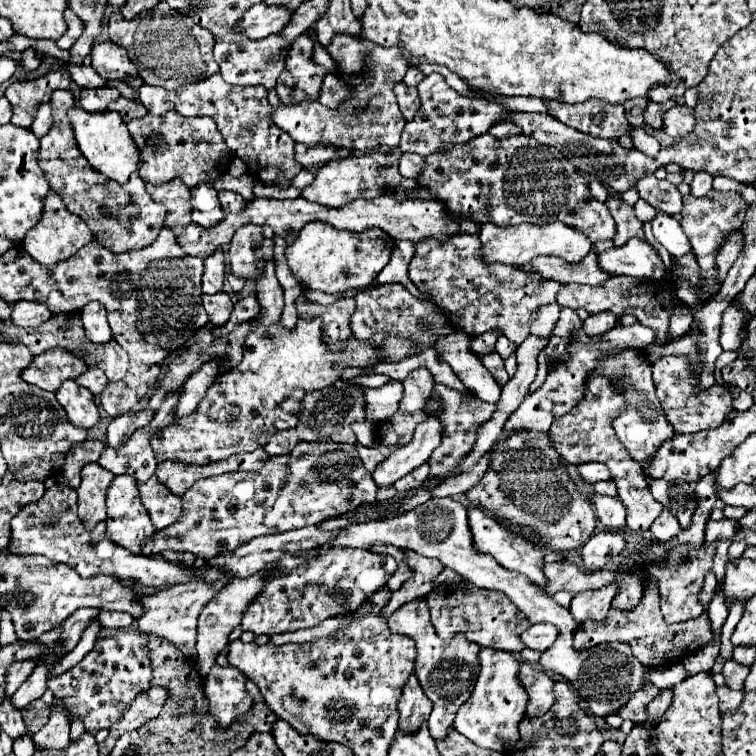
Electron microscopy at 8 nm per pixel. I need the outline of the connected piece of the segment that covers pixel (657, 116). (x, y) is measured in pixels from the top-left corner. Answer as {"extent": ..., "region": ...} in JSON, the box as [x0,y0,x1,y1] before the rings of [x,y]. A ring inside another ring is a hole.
{"extent":[645,100,675,130],"region":[[[669,100],[669,102],[661,102],[661,104],[657,104],[657,102],[649,102],[649,104],[647,104],[647,110],[645,110],[645,124],[651,126],[651,128],[655,128],[655,130],[659,130],[659,128],[663,126],[663,122],[661,122],[663,112],[669,110],[669,108],[673,108],[673,106],[675,106],[673,100]]]}

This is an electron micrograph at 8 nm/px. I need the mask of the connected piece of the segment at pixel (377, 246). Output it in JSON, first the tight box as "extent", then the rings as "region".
{"extent":[285,222,395,292],"region":[[[309,222],[305,228],[301,228],[297,240],[287,246],[285,256],[287,264],[293,270],[293,276],[307,284],[311,290],[323,290],[323,292],[347,292],[347,290],[363,290],[369,288],[377,274],[387,266],[391,260],[395,244],[379,228],[371,228],[365,232],[345,232],[337,230],[331,224],[321,222]]]}

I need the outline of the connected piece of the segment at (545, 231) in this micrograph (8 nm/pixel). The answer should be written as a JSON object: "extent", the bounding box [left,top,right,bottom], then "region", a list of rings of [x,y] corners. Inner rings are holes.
{"extent":[479,222,593,264],"region":[[[553,222],[545,226],[533,226],[533,224],[521,224],[521,226],[495,226],[495,224],[483,224],[479,238],[483,242],[483,258],[485,264],[501,262],[501,264],[525,264],[535,256],[559,256],[567,262],[579,262],[583,260],[593,244],[583,232],[577,232],[577,228],[569,228],[567,224]]]}

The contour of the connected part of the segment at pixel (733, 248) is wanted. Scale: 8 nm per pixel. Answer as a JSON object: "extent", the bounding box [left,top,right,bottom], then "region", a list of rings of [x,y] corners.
{"extent":[717,232,741,282],"region":[[[733,232],[733,234],[727,238],[725,246],[721,246],[721,250],[719,250],[719,254],[717,254],[719,282],[725,278],[727,270],[729,270],[729,268],[731,268],[731,264],[737,260],[739,252],[741,252],[741,232]]]}

